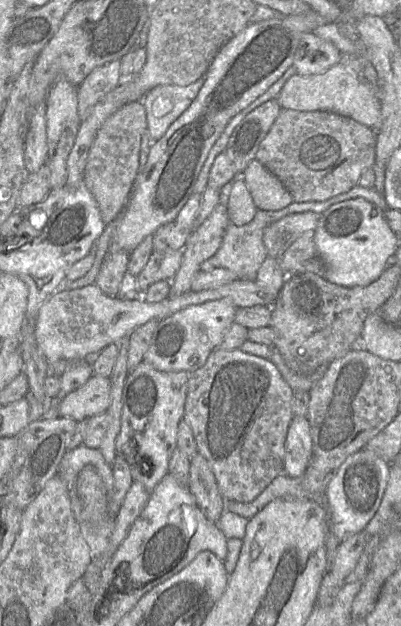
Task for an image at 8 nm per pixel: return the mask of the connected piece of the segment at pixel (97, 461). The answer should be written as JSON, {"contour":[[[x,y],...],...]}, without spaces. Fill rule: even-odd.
{"contour":[[[81,445],[74,450],[67,451],[59,465],[58,475],[66,483],[68,491],[70,491],[73,487],[77,487],[79,472],[84,466],[89,464],[93,465],[100,475],[107,491],[109,503],[114,488],[113,469],[105,461],[99,448],[93,449]]]}

